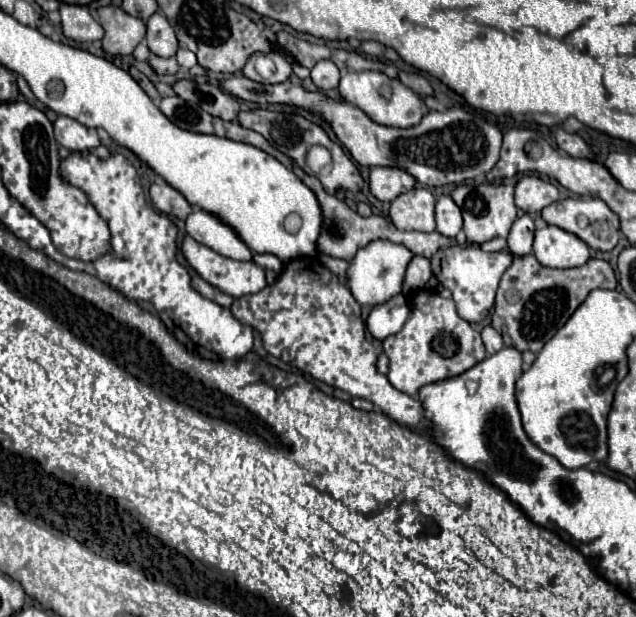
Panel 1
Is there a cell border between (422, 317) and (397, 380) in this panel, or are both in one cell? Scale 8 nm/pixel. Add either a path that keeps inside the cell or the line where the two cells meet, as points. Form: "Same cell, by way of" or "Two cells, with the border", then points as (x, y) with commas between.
Same cell, by way of (419, 357), (397, 378)

